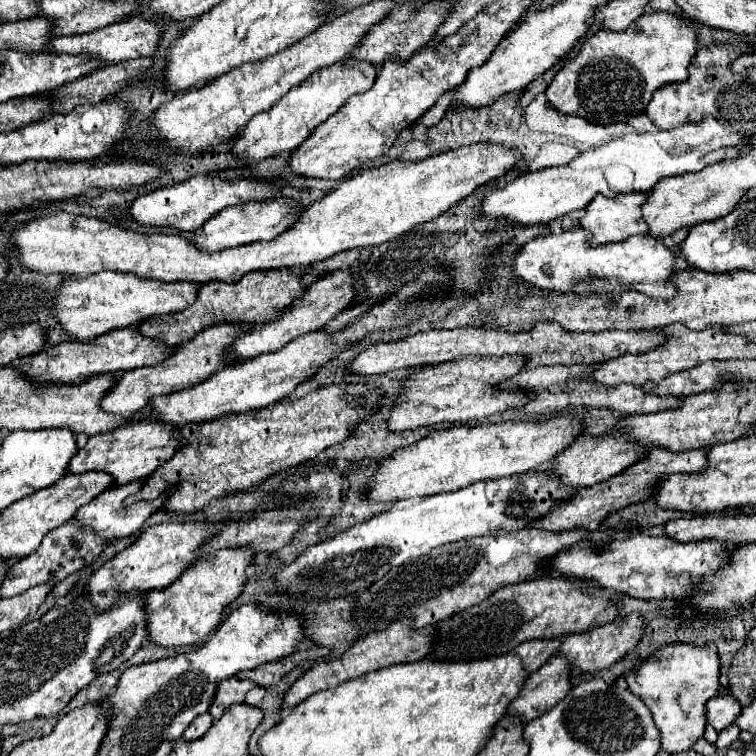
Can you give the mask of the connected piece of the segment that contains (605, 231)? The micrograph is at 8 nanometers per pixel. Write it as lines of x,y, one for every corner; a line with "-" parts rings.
627,193
613,199
597,195
581,219
581,227
593,233
589,243
605,245
625,241
633,235
647,235
649,229
641,215
641,205
645,201
647,193

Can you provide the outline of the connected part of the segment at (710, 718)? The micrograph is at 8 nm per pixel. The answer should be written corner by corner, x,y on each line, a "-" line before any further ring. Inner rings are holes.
717,695
707,703
707,723
717,731
723,731
735,725
735,719
741,715
741,703
731,695

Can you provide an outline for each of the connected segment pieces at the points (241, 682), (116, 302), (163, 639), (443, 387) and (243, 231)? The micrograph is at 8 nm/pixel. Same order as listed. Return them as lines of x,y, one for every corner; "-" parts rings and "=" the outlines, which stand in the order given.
231,677
227,681
223,681
219,687
217,687
217,693
215,693
215,699
209,707
209,713
219,719
223,715
223,711
233,705
233,703
243,703
245,701
245,695
249,689
253,689
255,683
249,681
249,679
239,679
239,677
=
103,271
85,279
67,279
55,297
57,303
53,315
61,321
67,333
77,337
79,341
91,341
107,331
129,327
149,317
181,313
183,309
193,305
193,301
197,299
197,289
199,285
189,281
165,283
157,279
141,279
133,273
=
251,547
221,549
213,555
201,557
175,583
161,591
147,593
147,631
149,641
161,647
181,647
197,643
207,637
221,621
223,609
237,601
245,587
245,569
253,563
255,551
=
463,357
457,361
447,361
441,365
423,367
417,373
407,377
409,391
399,399
391,417
389,429
391,431
405,431
417,429
423,425
437,425
437,423
465,423
471,419
483,419
495,413
503,413
507,409
523,407
531,401
531,393
517,389
517,391
499,391
499,385
509,381
527,365
527,357
=
279,197
279,199
273,199
269,203
243,203
243,205
227,207
223,211
219,211
217,215
213,215
211,219
207,219
195,231
193,245
201,251
215,253
215,251
247,245
251,241
271,241
279,233
287,231
297,221
301,211
303,211
301,205
297,205
297,201
293,197

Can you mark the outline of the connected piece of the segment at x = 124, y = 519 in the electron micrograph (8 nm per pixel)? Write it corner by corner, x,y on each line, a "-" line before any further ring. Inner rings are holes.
131,481
127,485
115,485
115,487
107,489
105,493
101,493
99,497
95,497
91,503
83,505
75,513
75,521
81,523
81,525
85,525
85,527
91,527
97,535
101,535
107,541
113,541
113,539
119,539
119,537
129,537
129,535
137,533
141,529
141,525
145,523
145,519
149,515
153,515
155,511
159,511
165,505
165,501
167,501
167,497
161,495
161,497
157,497
153,501
137,501
137,503
131,503
131,505
125,507
123,501
127,497
139,493
141,487
143,487
143,481

